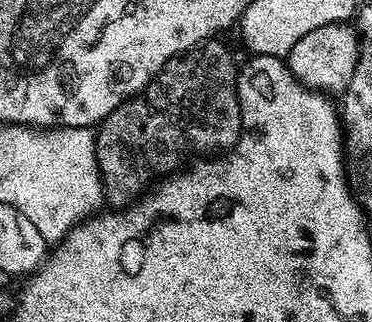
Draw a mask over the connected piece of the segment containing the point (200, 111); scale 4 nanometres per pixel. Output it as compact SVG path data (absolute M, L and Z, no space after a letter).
M217 38L205 39L203 43L169 59L150 78L147 87L125 99L119 107L112 109L112 113L108 113L106 119L97 124L94 137L96 165L98 175L102 178L105 202L111 208L125 209L131 206L151 184L175 174L191 157L214 157L234 150L242 134L242 110L238 100L239 68L236 63L234 67L229 49L218 42L222 41Z

